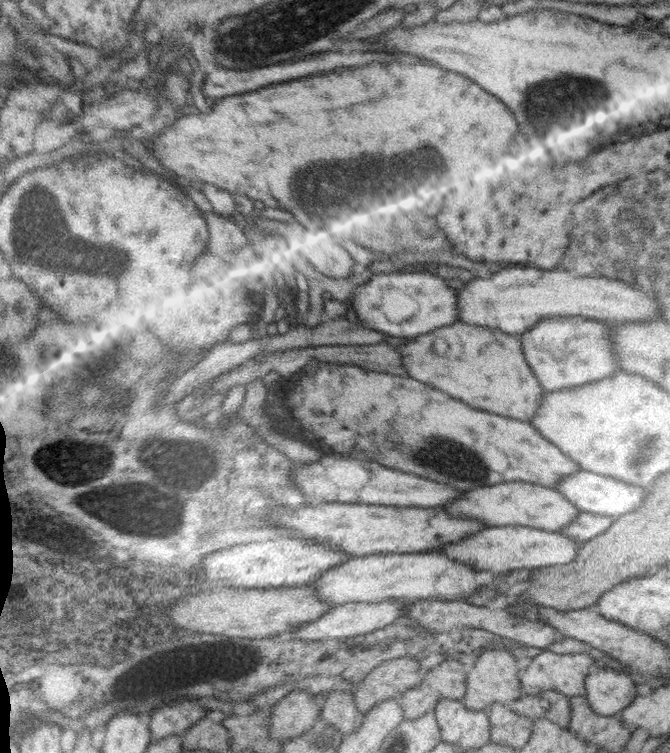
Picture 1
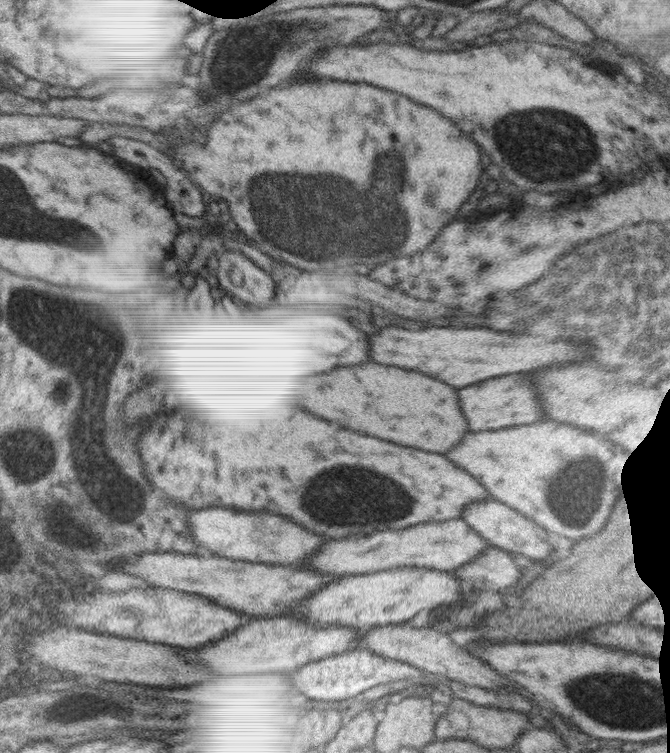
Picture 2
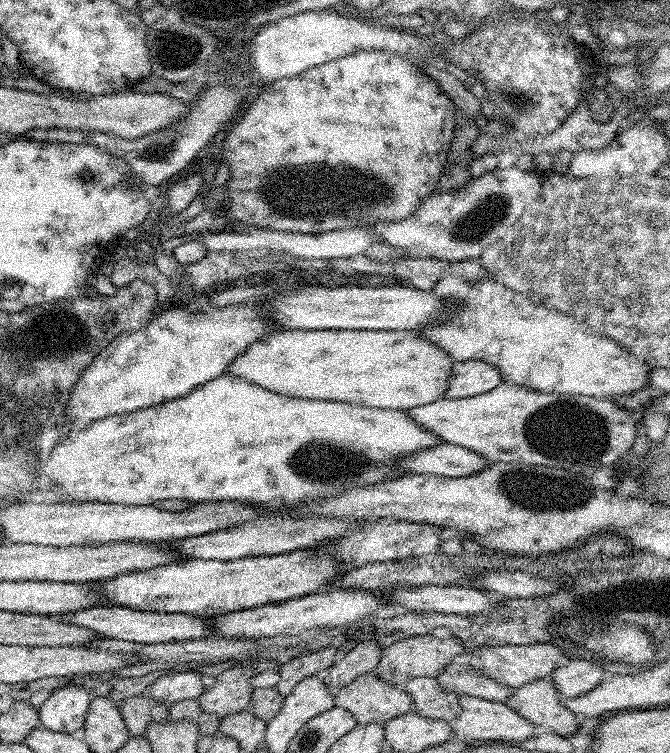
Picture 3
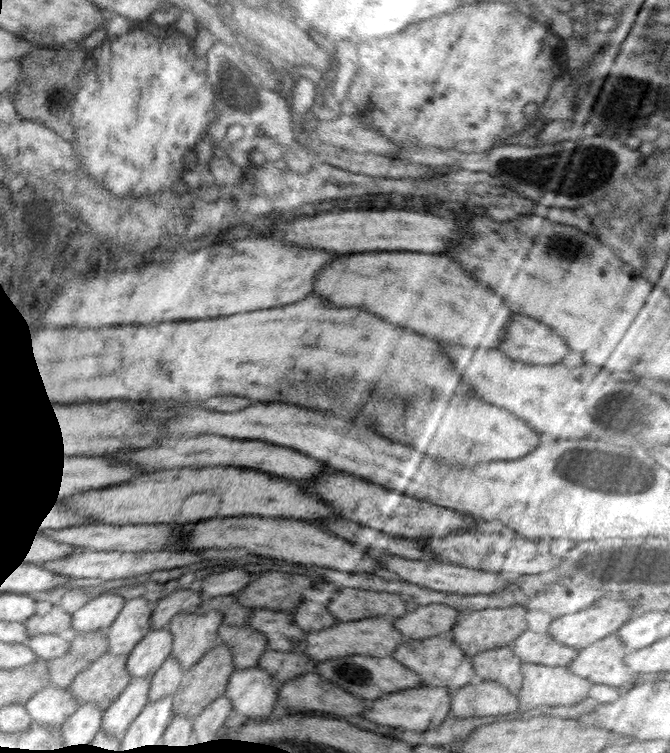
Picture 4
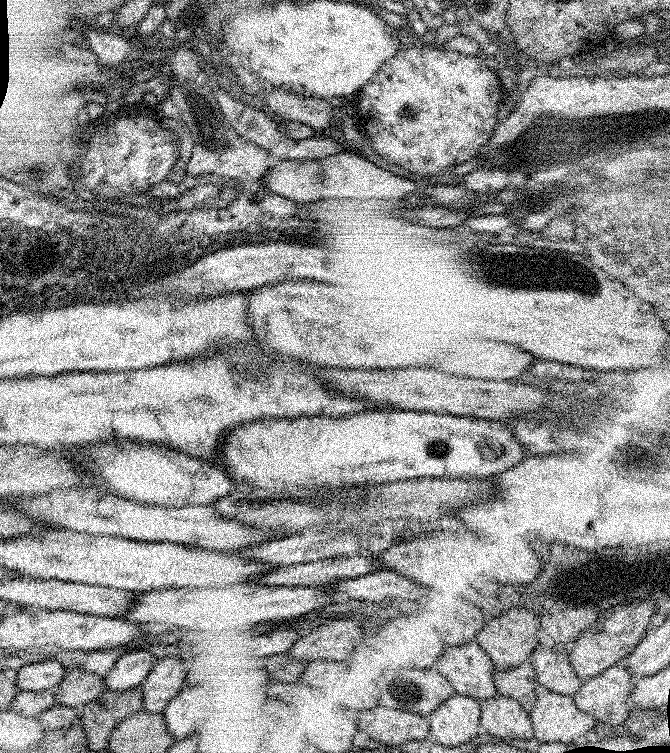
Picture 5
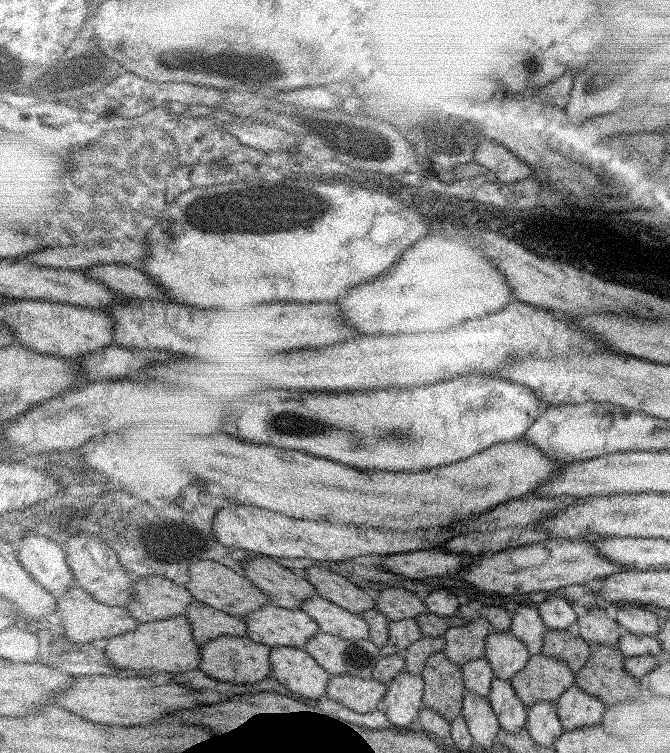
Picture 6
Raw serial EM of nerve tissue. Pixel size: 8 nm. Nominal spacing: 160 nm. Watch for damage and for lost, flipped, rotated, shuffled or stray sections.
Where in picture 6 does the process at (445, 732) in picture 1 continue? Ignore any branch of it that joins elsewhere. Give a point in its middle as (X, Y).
(275, 627)

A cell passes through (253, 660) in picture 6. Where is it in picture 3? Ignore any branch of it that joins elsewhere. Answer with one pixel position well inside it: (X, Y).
(409, 733)

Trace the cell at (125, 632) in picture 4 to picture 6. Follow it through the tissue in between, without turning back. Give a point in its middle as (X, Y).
(525, 622)

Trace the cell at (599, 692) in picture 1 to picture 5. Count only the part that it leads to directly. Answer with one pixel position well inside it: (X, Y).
(656, 651)

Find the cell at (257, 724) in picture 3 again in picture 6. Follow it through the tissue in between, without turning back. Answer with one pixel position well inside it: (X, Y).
(401, 633)

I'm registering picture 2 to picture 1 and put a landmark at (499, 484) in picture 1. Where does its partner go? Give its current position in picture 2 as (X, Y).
(421, 517)

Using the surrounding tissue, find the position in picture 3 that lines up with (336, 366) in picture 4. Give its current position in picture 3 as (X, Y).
(248, 449)

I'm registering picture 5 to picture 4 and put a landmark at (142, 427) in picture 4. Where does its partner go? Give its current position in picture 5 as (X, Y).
(136, 485)

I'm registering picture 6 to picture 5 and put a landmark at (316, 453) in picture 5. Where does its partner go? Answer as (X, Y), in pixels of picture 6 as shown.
(437, 428)

